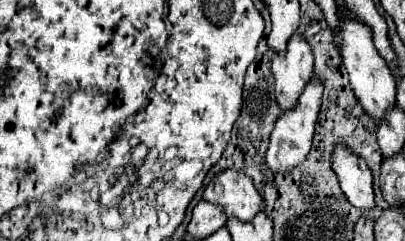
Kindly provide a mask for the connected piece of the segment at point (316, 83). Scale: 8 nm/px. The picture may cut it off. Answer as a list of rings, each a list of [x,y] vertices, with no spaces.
[[[314,74],[310,78],[308,86],[304,86],[296,106],[292,110],[286,110],[276,120],[274,132],[270,136],[270,148],[268,148],[268,154],[266,154],[266,162],[268,162],[268,168],[272,172],[286,172],[286,170],[292,170],[294,166],[304,162],[304,158],[306,158],[306,154],[310,152],[310,146],[312,146],[312,134],[314,134],[314,124],[316,124],[318,112],[320,112],[322,90],[324,90],[324,82]]]

